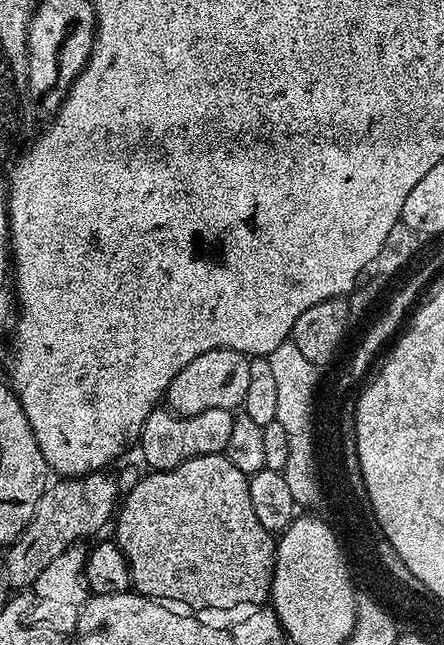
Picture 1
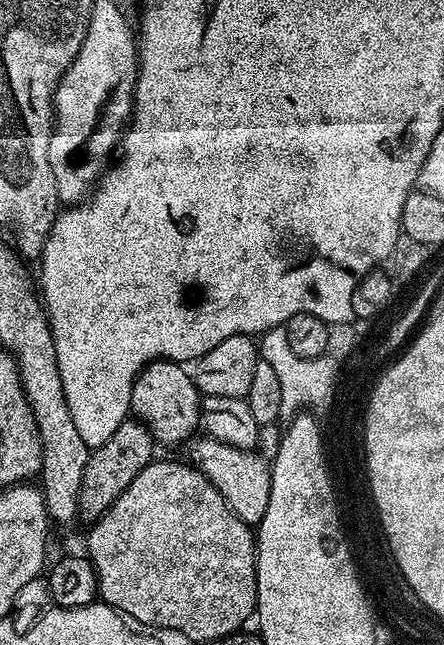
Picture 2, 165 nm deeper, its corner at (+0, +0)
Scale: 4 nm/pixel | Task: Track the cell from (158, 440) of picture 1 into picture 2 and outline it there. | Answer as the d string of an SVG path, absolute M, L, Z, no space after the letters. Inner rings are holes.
M157 360L136 377L132 386L131 415L152 429L152 438L157 445L191 441L201 427L202 394L196 389L193 373L184 368L187 367L175 360Z

